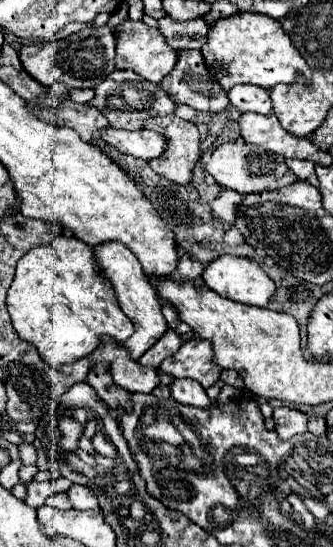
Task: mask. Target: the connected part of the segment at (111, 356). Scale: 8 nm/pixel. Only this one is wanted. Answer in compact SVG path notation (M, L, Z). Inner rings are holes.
M104 341L94 355L90 355L92 365L94 363L110 363L112 365L112 377L114 383L118 383L122 389L130 393L150 393L156 385L160 385L160 377L156 369L142 367L140 363L132 361L130 355L114 341Z

